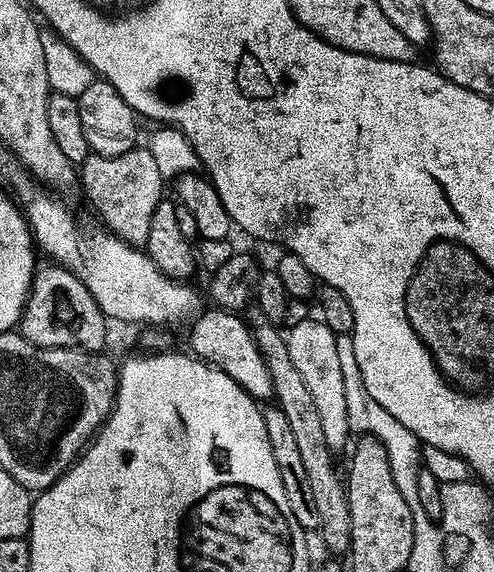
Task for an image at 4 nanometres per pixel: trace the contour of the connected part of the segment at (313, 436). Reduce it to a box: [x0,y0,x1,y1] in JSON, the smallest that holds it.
[247,306,351,553]

